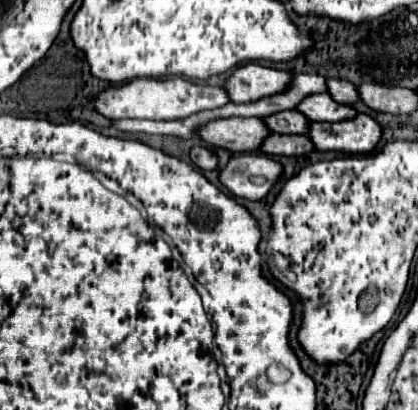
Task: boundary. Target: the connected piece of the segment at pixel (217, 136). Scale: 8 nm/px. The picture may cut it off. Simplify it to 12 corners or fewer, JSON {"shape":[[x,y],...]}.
{"shape":[[263,119],[211,121],[201,139],[229,151],[259,151]]}

